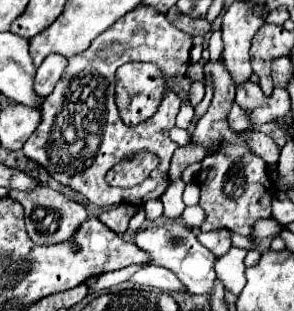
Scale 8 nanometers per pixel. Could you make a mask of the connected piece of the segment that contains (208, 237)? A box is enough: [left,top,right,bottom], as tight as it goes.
[199,230,231,256]

